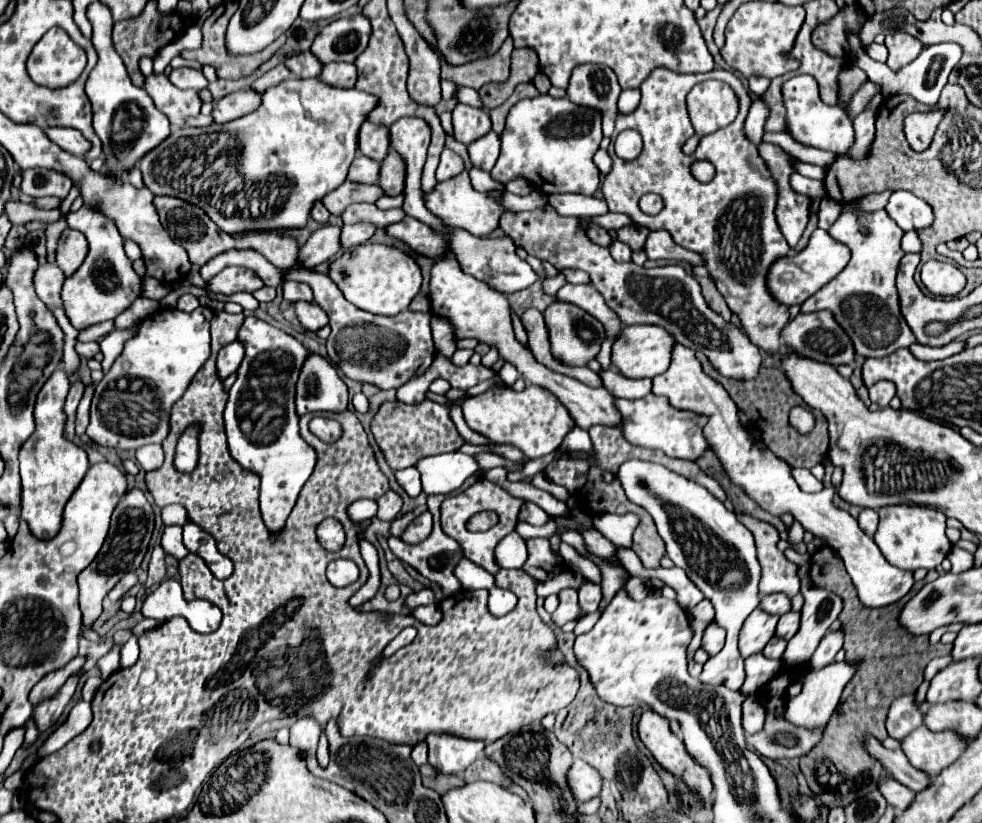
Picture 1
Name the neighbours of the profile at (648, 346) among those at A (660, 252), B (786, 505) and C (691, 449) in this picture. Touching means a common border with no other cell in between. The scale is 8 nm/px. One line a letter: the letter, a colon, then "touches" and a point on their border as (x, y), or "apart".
A: apart
B: touches (669, 364)
C: apart

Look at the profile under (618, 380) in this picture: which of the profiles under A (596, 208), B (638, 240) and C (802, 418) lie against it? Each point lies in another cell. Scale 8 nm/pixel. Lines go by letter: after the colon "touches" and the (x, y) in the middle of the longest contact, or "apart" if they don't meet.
A: apart
B: apart
C: apart

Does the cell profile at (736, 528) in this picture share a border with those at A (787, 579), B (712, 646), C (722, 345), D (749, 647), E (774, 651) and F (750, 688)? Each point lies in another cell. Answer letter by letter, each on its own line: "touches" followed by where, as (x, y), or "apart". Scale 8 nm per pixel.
A: touches (755, 551)
B: touches (724, 638)
C: apart
D: touches (740, 631)
E: apart
F: touches (745, 674)

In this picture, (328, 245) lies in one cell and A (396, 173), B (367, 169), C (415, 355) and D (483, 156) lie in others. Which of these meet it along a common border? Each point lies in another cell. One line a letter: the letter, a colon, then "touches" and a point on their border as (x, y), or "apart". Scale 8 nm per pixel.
A: apart
B: apart
C: touches (306, 268)
D: apart

